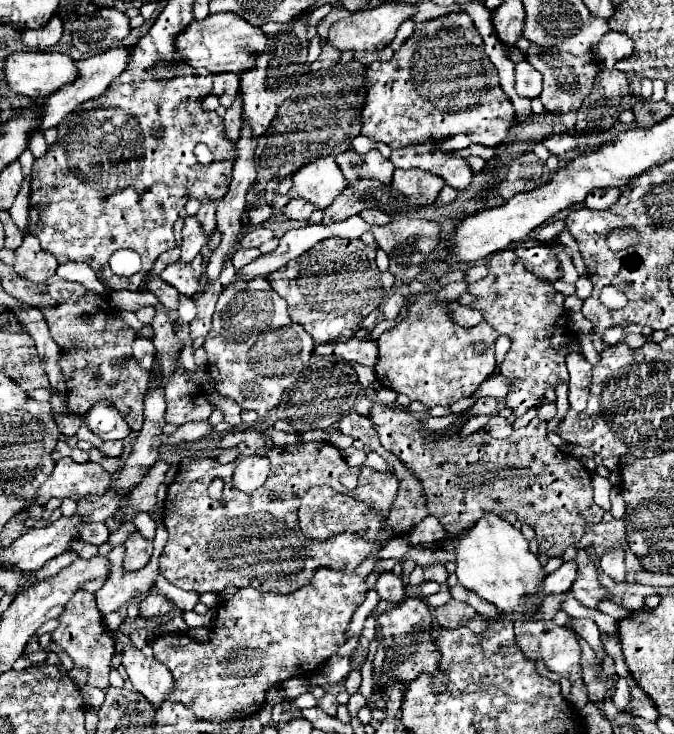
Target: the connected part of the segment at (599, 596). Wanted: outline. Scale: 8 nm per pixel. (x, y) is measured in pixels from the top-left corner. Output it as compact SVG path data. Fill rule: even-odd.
M578 550L578 566L580 570L576 582L572 584L572 596L586 608L598 608L598 604L610 598L610 594L598 583L598 570L586 550ZM580 556L585 562L580 562Z

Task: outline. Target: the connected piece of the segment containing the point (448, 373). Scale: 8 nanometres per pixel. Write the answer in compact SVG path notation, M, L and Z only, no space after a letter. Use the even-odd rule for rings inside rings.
M426 292L410 298L410 314L404 322L394 326L392 330L384 332L378 338L378 364L374 366L376 378L384 388L390 388L398 394L406 394L410 400L418 400L424 406L450 406L452 402L460 398L468 398L492 372L494 372L494 342L500 336L492 326L486 322L474 326L474 328L462 328L454 324L446 314L448 302L438 302L436 292ZM476 342L486 342L488 350L484 354L478 354L474 350Z

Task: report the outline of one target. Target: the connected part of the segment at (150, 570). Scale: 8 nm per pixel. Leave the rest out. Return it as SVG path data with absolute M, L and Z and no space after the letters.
M163 524L157 526L157 556L154 554L146 566L135 572L126 572L122 567L124 545L115 547L108 555L110 572L104 586L96 592L98 608L106 616L116 612L124 602L150 592L156 586L160 555L167 542L168 532Z

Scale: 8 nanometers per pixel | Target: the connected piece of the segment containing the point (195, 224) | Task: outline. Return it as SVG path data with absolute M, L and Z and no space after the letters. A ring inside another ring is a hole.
M186 218L182 228L182 244L180 244L180 260L178 262L192 262L194 256L200 254L202 246L208 242L208 236L204 234L200 222L196 218Z

